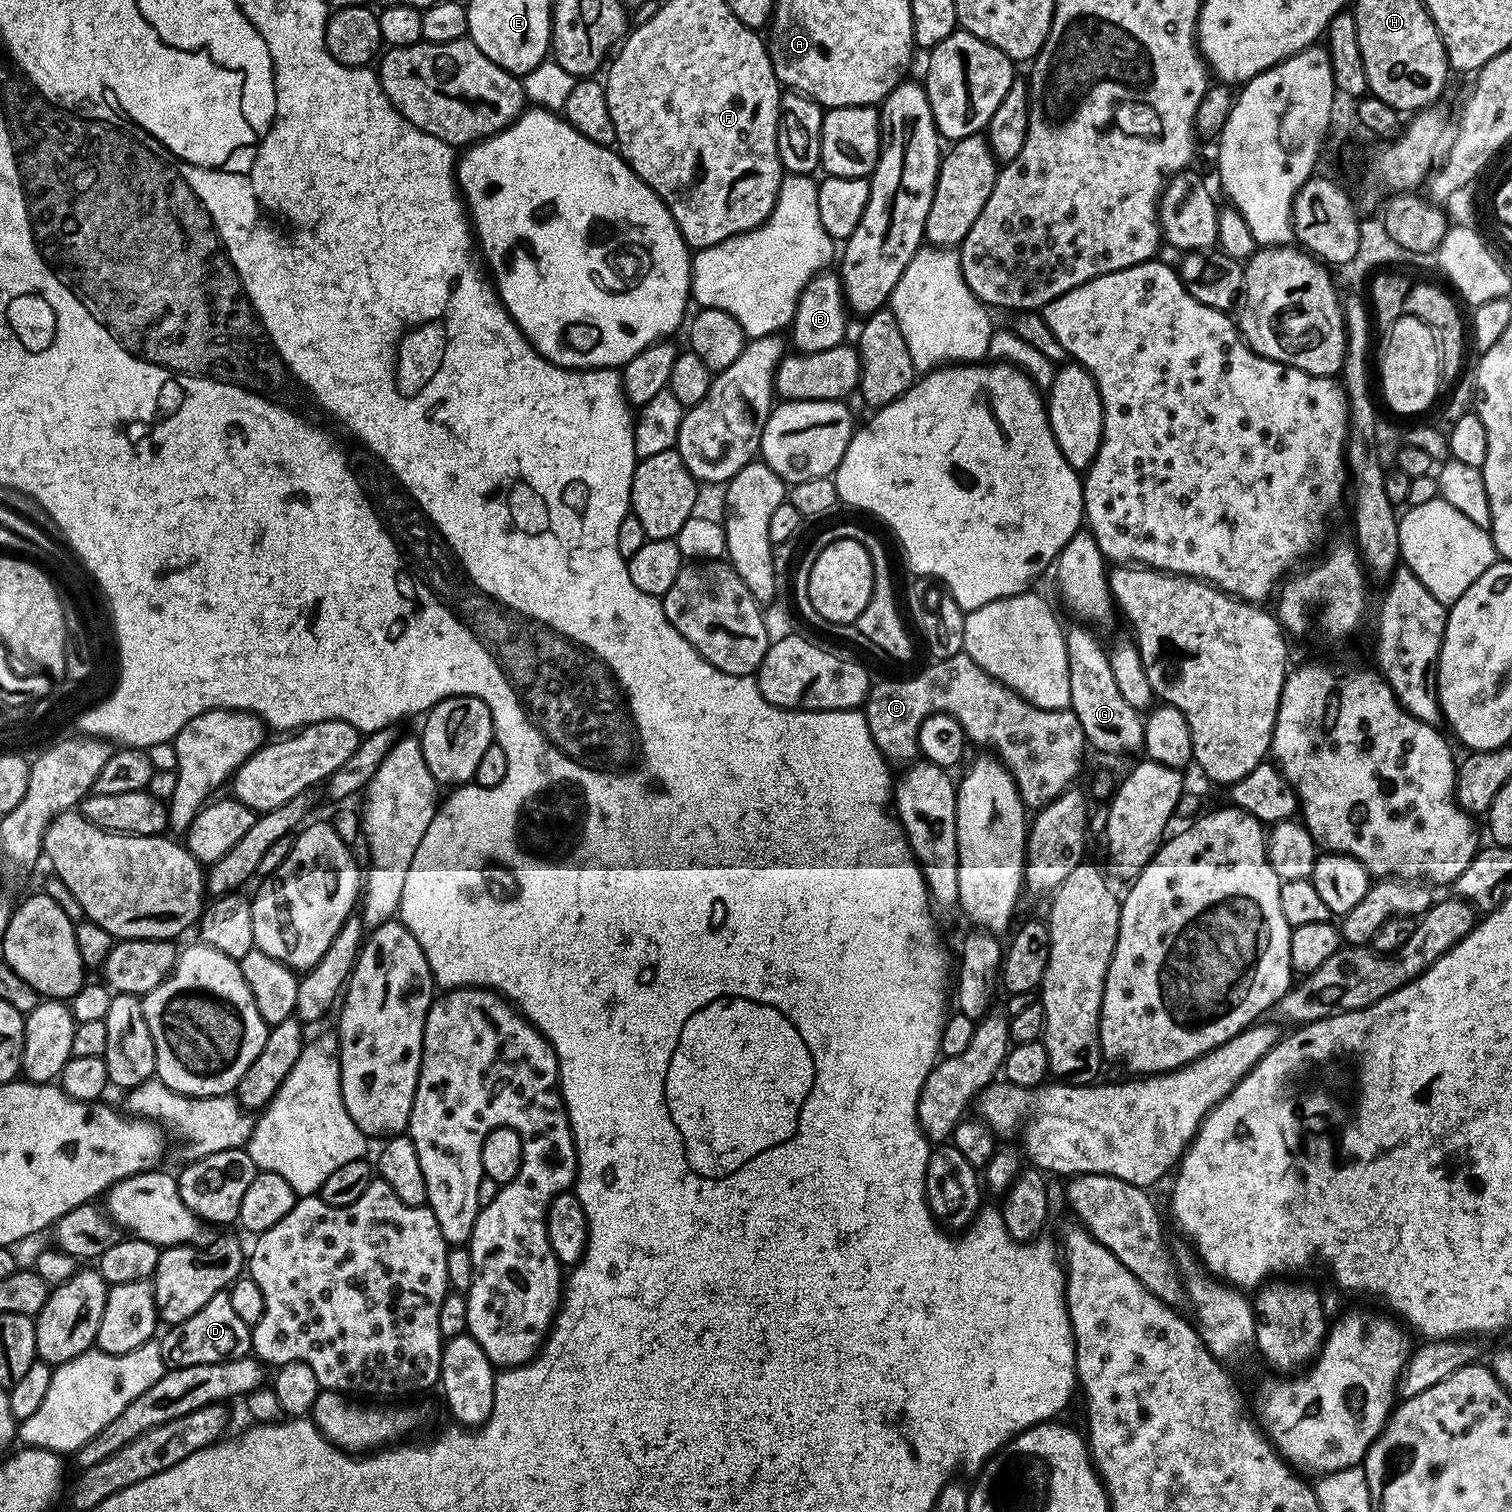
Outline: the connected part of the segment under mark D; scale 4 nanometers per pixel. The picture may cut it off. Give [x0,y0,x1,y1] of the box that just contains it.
[160,1291,252,1369]

